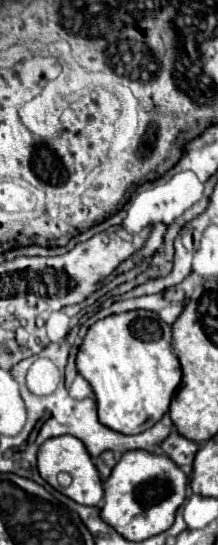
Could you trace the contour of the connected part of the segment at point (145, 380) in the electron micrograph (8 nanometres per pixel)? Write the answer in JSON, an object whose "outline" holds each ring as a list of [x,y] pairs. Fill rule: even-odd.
{"outline":[[[131,310],[97,320],[89,326],[77,352],[77,372],[91,384],[99,408],[99,422],[121,434],[139,434],[151,428],[169,410],[171,398],[181,382],[181,366],[171,344],[171,326],[155,312]]]}

